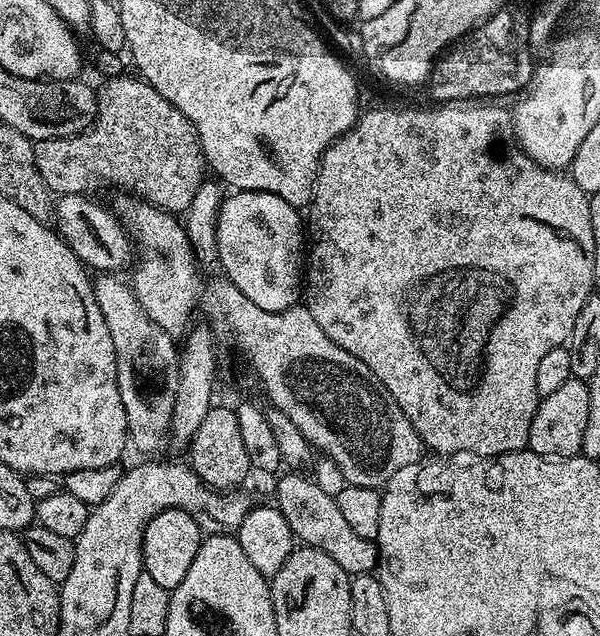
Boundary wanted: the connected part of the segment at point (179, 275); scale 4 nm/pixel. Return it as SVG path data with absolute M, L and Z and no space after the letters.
M120 194L117 197L115 214L132 237L138 264L140 260L140 268L131 269L132 293L154 324L173 334L183 333L193 323L192 315L204 296L204 284L200 281L202 268L196 263L184 225L173 213L164 212L136 196Z

